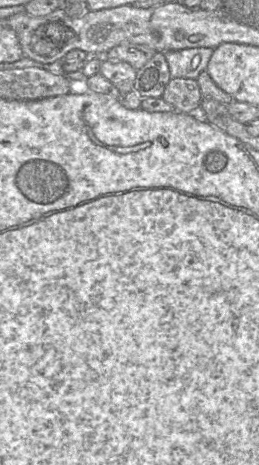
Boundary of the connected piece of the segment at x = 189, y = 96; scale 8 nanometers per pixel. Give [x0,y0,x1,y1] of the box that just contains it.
[161,78,203,113]

